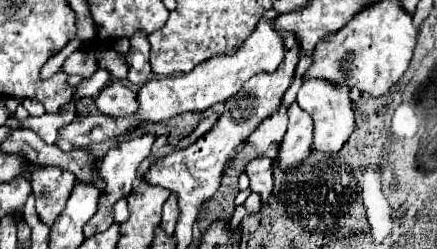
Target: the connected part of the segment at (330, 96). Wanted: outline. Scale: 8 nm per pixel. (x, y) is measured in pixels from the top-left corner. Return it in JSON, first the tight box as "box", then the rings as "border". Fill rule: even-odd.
{"box":[297,78,355,152],"border":[[[309,78],[303,82],[299,94],[297,94],[297,104],[309,112],[309,116],[315,122],[315,132],[313,132],[313,148],[321,152],[337,152],[341,146],[349,140],[349,134],[355,128],[355,118],[351,110],[351,100],[349,100],[349,90],[345,86],[337,86],[333,82],[325,82],[325,78]]]}

